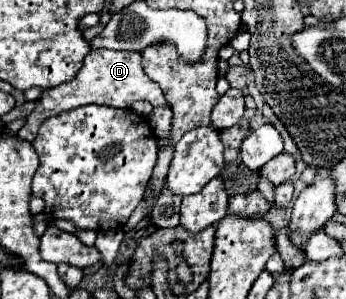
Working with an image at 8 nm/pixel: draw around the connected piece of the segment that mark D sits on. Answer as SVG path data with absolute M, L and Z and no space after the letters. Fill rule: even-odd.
M93 49L87 53L87 57L83 59L83 65L77 73L75 79L57 85L55 89L45 91L39 97L37 109L27 117L25 125L19 129L19 137L25 141L33 141L41 123L53 115L59 115L63 111L73 111L81 105L107 105L107 107L121 107L127 109L131 107L135 101L149 101L153 107L159 105L167 105L163 91L159 89L157 83L153 83L143 67L141 67L141 53L137 51L107 51L107 49Z

